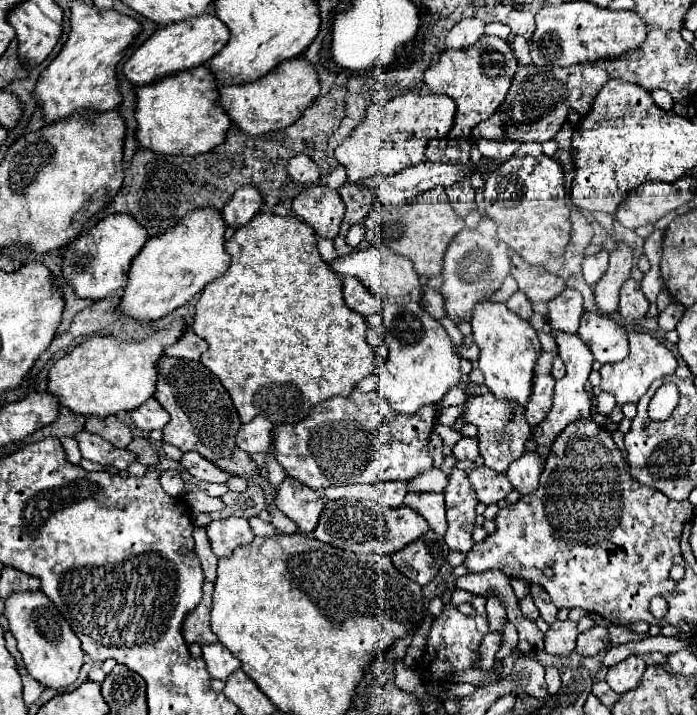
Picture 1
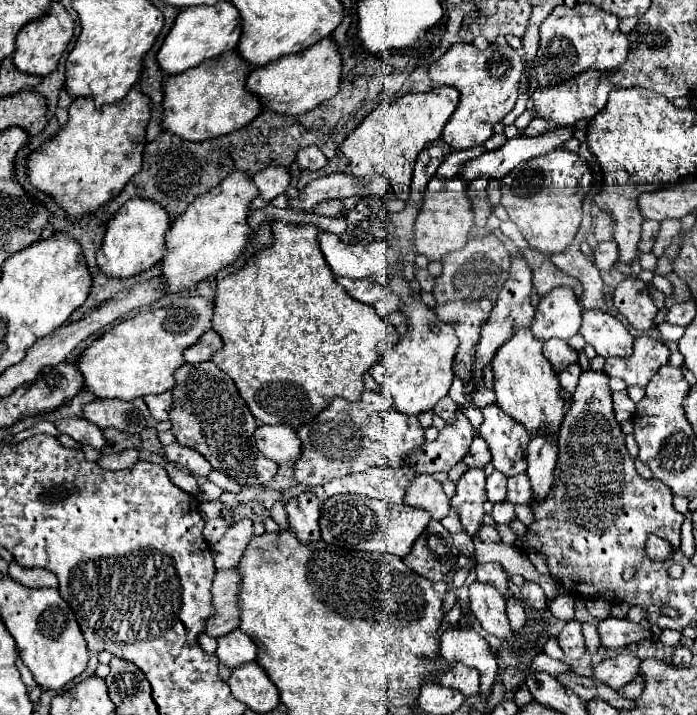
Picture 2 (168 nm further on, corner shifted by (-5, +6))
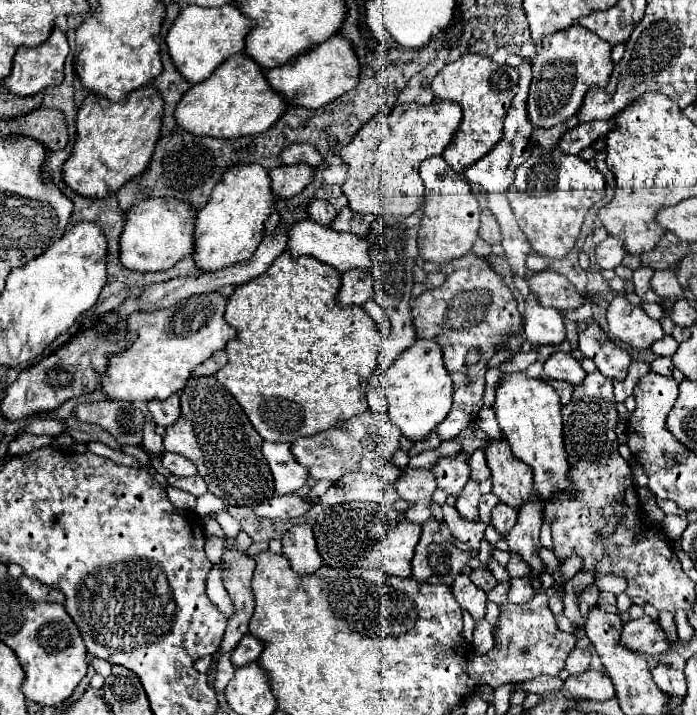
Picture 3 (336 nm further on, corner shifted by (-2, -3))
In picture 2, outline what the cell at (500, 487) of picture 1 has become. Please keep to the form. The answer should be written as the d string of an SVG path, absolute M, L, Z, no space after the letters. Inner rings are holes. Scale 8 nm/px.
M495 470L491 476L487 476L487 498L489 502L497 504L505 500L505 494L507 494L507 476Z

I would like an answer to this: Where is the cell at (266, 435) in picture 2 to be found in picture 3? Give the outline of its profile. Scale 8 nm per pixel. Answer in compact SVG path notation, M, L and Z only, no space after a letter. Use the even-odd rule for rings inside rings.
M264 441L262 443L262 455L268 461L268 467L274 475L278 495L294 493L296 489L300 489L306 483L308 469L300 467L298 461L292 457L290 443Z

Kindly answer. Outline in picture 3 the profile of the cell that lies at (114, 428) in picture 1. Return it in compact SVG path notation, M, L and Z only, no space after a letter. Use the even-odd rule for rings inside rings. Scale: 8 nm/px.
M98 401L76 407L82 423L96 423L116 437L120 445L142 445L144 415L128 401Z

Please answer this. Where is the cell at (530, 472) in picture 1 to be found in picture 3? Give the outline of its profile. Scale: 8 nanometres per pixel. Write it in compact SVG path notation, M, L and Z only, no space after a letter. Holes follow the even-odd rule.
M502 501L492 509L492 525L506 537L508 531L516 525L518 509L512 509L512 505L504 505Z

